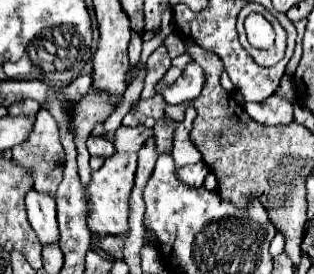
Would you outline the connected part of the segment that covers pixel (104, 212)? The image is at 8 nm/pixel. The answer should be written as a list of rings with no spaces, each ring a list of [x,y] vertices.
[[[113,153],[113,157],[105,159],[99,171],[93,171],[93,179],[89,185],[91,193],[91,209],[89,209],[89,229],[99,235],[127,235],[129,231],[129,197],[135,183],[137,171],[137,153]]]

